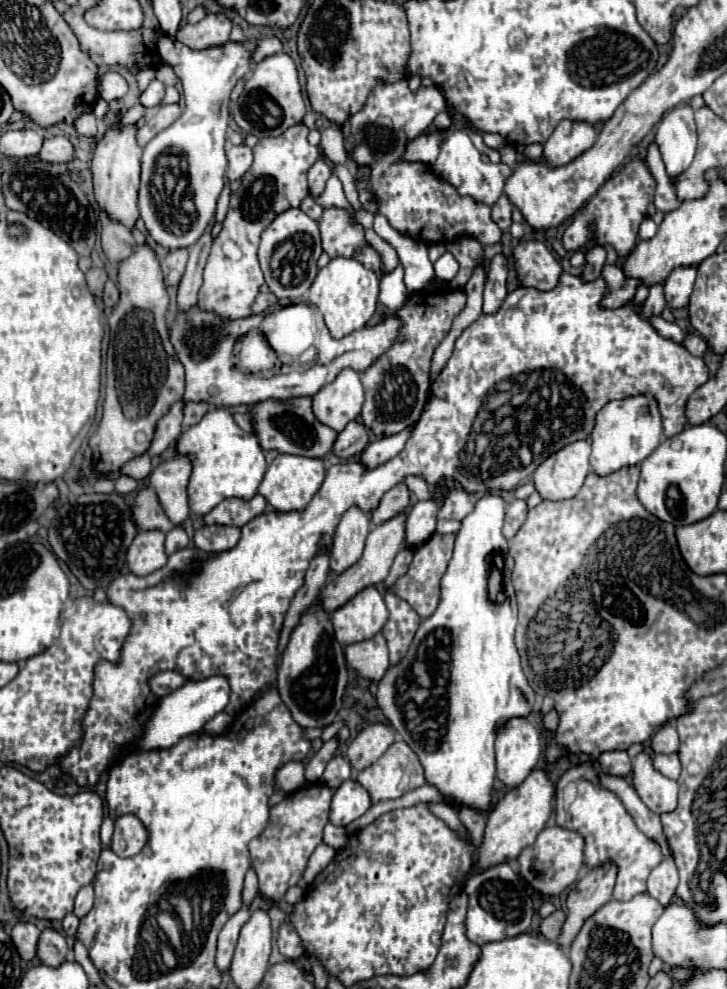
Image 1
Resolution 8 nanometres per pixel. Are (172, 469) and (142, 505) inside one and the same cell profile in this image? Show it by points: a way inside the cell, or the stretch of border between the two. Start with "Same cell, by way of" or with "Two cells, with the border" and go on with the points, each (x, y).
Two cells, with the border (146, 483), (155, 489), (159, 504), (163, 507), (167, 518), (175, 526)

